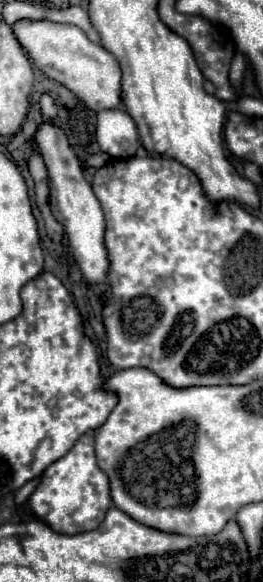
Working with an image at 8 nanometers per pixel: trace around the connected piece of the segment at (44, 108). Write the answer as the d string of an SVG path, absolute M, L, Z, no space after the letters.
M49 94L41 96L41 112L43 112L43 118L57 120L57 106L55 106L55 100Z

